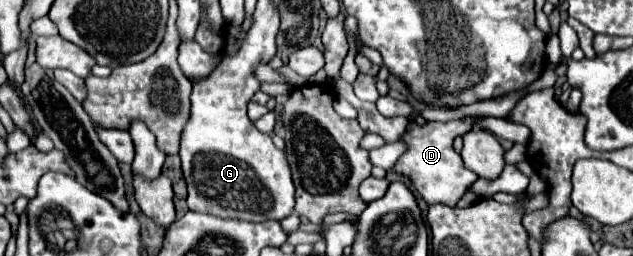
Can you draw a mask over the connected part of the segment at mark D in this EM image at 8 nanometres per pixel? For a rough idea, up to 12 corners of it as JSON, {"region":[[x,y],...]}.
{"region":[[481,116],[409,124],[395,170],[427,204],[455,206],[477,180],[453,140]]}

